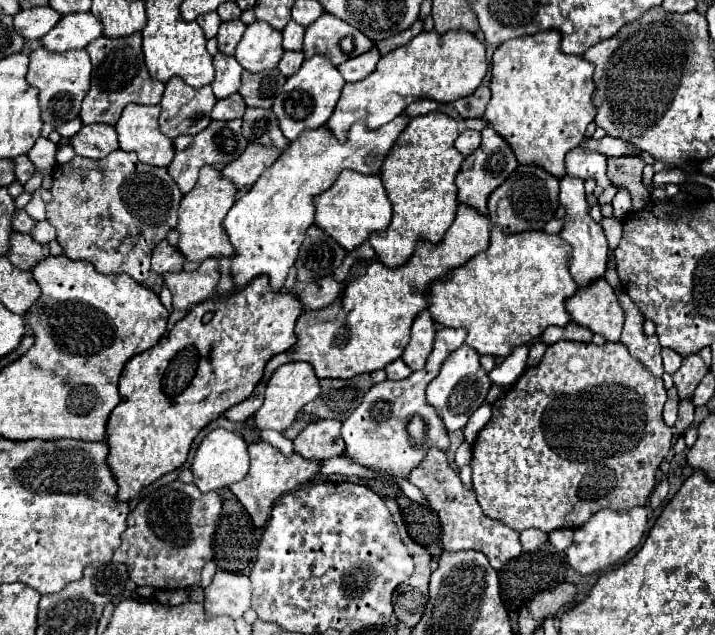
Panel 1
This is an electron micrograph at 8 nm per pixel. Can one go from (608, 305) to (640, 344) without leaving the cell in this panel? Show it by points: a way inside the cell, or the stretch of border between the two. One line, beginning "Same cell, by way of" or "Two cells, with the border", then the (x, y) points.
Two cells, with the border (616, 290), (615, 293), (618, 302), (620, 303), (620, 306), (622, 307), (625, 316), (623, 333), (621, 333), (621, 338), (619, 339), (619, 341)

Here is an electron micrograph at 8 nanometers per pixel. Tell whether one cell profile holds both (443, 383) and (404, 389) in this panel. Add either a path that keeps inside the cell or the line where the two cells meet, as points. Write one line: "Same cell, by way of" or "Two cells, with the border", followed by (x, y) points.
Two cells, with the border (449, 434), (445, 431), (441, 418), (436, 414), (434, 407), (428, 402), (427, 387), (437, 376), (443, 361), (463, 345)

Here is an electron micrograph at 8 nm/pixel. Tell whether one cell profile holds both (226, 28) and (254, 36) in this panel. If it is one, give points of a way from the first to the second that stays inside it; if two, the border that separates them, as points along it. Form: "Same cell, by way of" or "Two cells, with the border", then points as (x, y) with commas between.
Two cells, with the border (235, 55), (238, 42), (240, 42), (242, 36), (244, 35), (246, 25)

